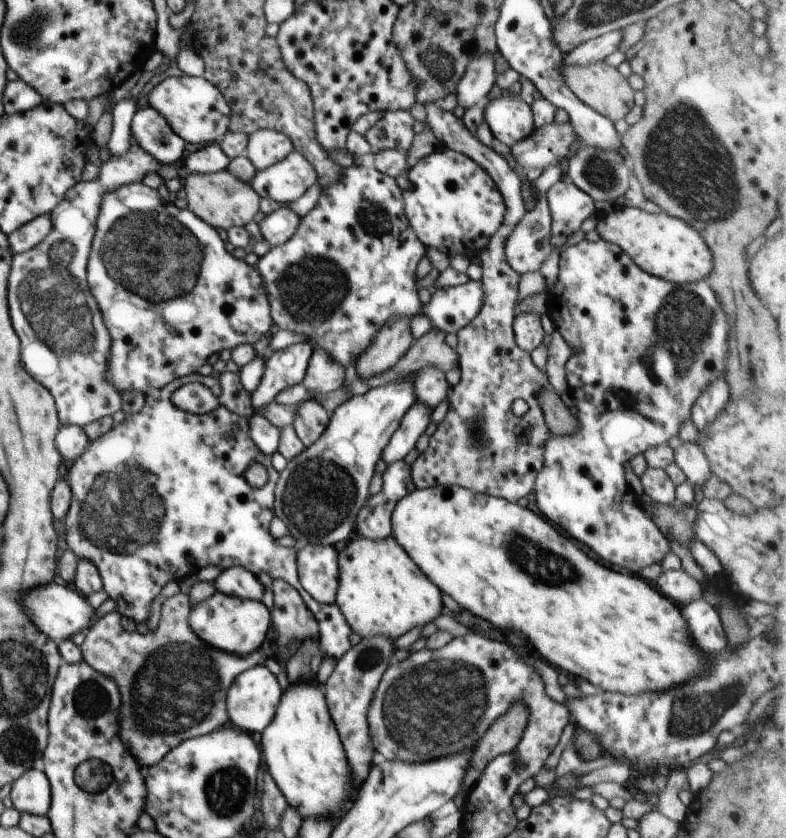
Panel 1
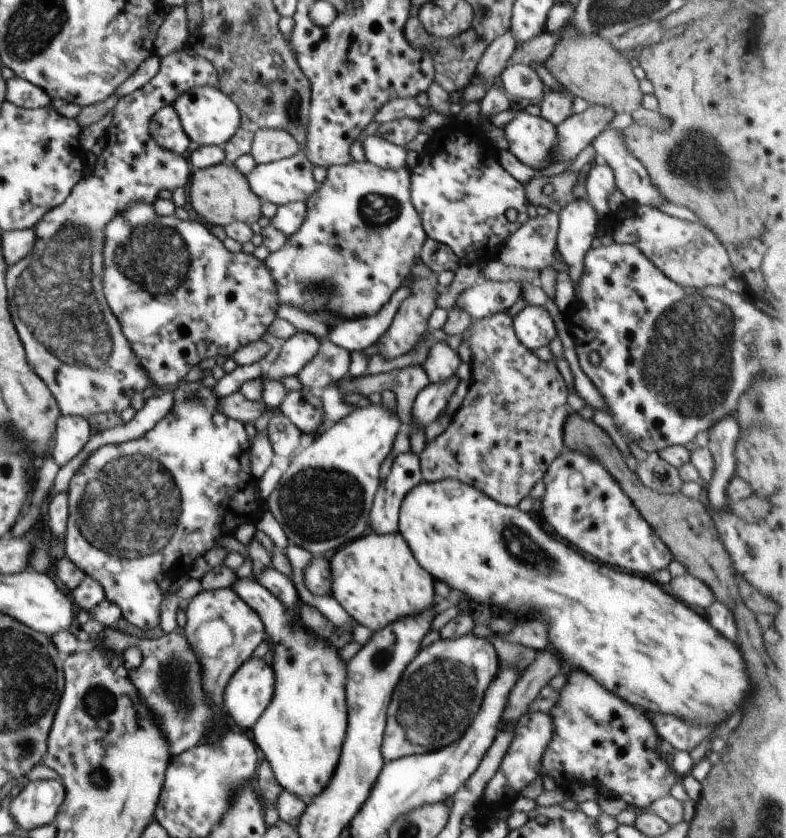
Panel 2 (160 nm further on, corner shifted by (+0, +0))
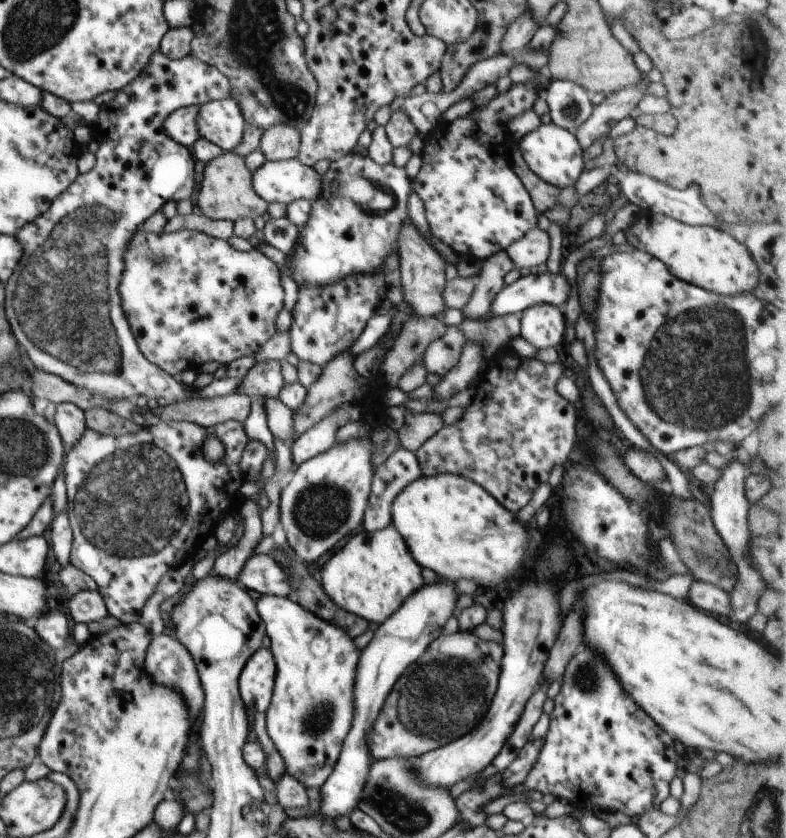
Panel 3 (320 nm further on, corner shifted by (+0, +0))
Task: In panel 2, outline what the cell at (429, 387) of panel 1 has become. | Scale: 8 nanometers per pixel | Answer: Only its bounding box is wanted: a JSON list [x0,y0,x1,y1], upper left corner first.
[423,342,463,383]

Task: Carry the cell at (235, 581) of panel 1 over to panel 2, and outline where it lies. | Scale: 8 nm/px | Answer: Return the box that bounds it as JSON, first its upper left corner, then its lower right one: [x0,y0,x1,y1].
[232,576,347,804]

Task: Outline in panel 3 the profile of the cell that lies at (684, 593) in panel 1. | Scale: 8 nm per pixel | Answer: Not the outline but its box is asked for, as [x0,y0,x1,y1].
[688,580,731,616]

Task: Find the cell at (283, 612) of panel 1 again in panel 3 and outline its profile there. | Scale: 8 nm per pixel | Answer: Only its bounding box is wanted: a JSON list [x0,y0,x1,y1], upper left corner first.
[238,553,297,602]

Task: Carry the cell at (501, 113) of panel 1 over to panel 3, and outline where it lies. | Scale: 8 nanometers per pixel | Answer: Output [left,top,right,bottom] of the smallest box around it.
[518,123,586,189]

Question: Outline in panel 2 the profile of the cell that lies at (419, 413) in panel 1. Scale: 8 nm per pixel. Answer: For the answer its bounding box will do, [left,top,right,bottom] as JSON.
[412,373,460,428]

